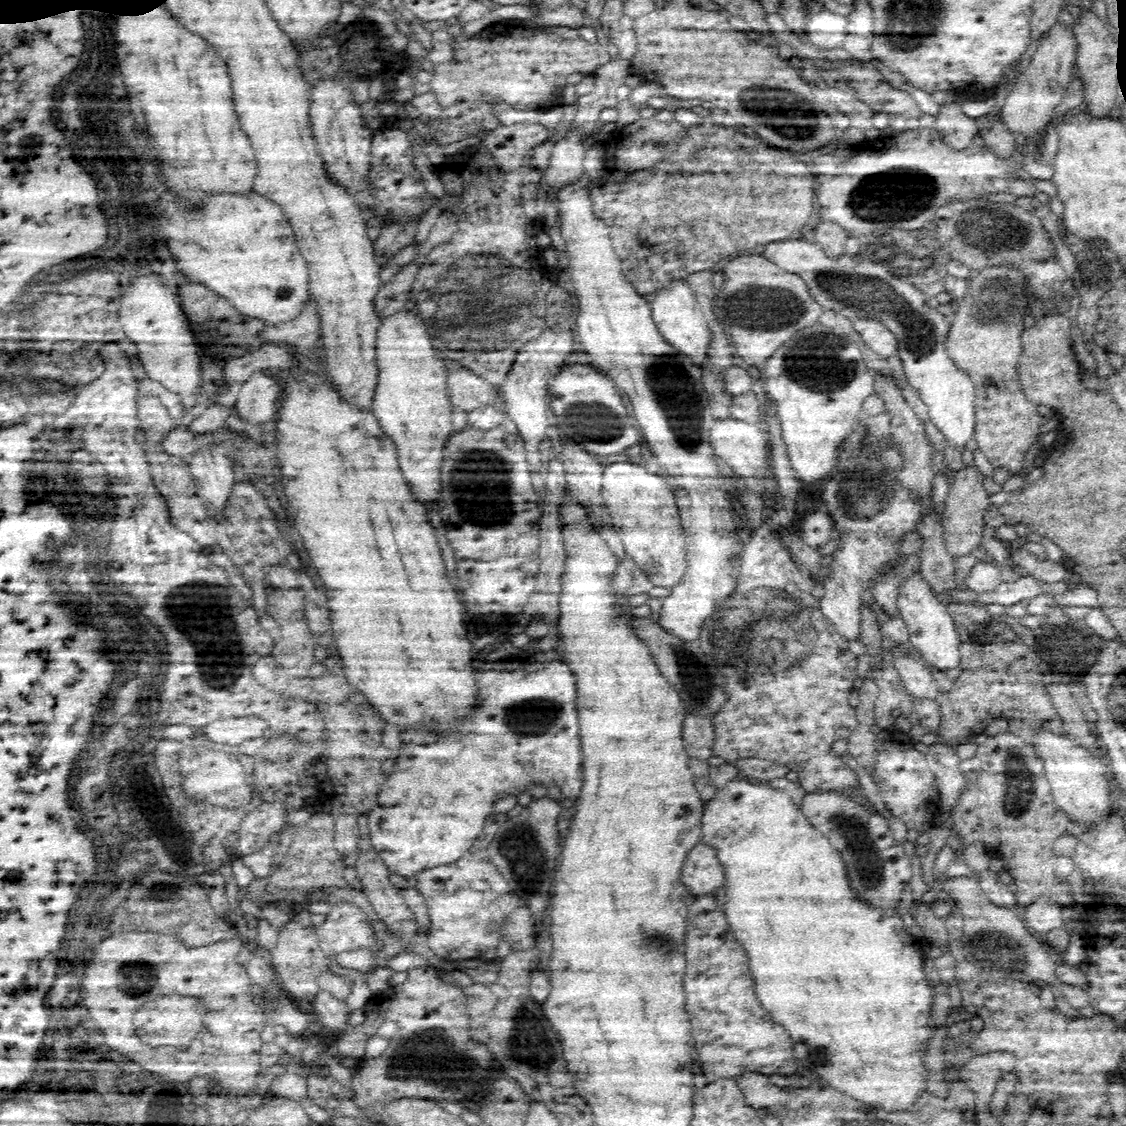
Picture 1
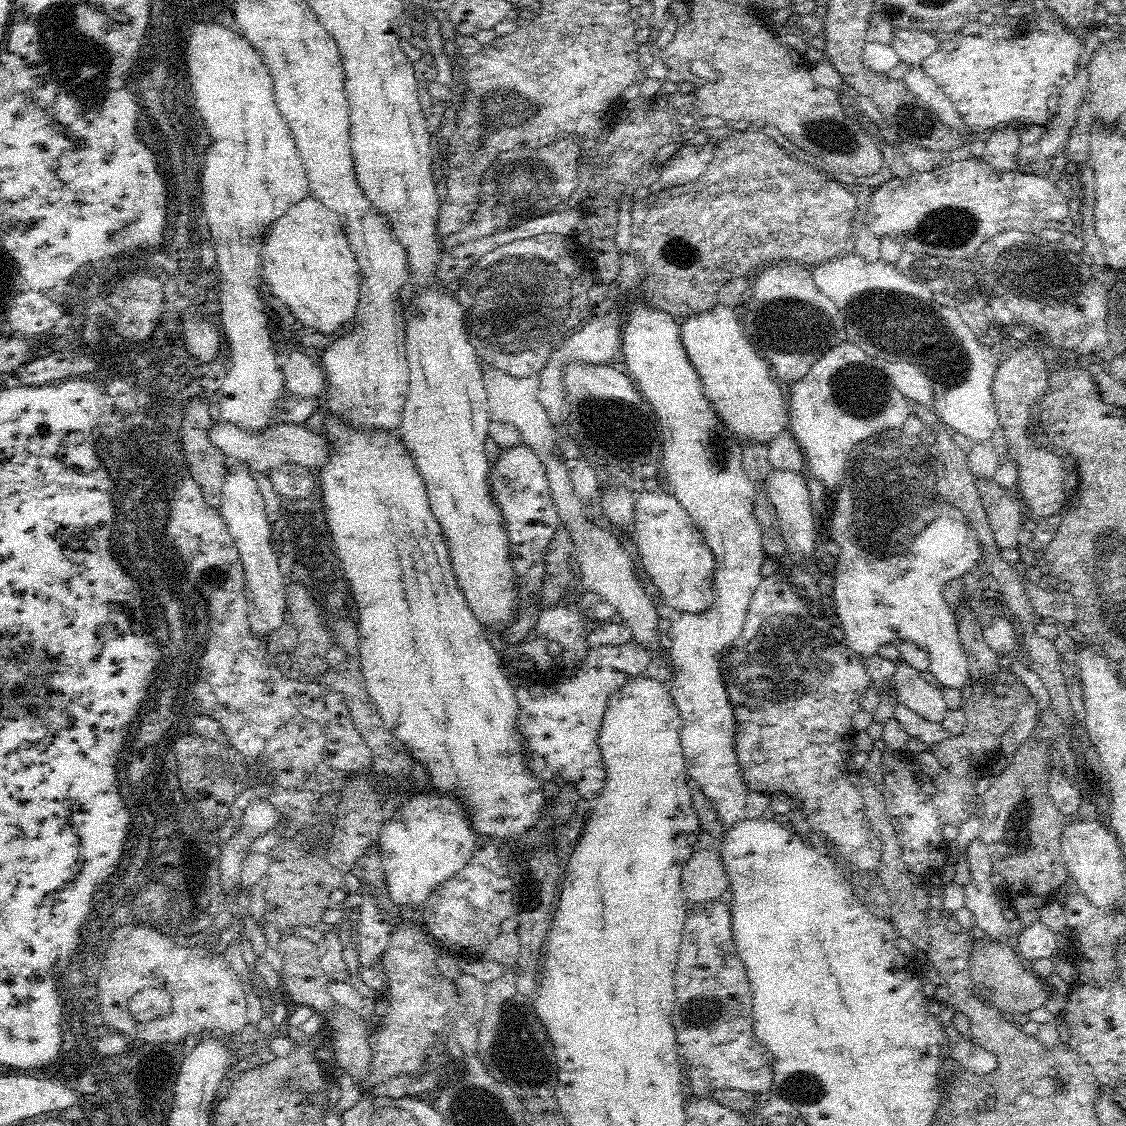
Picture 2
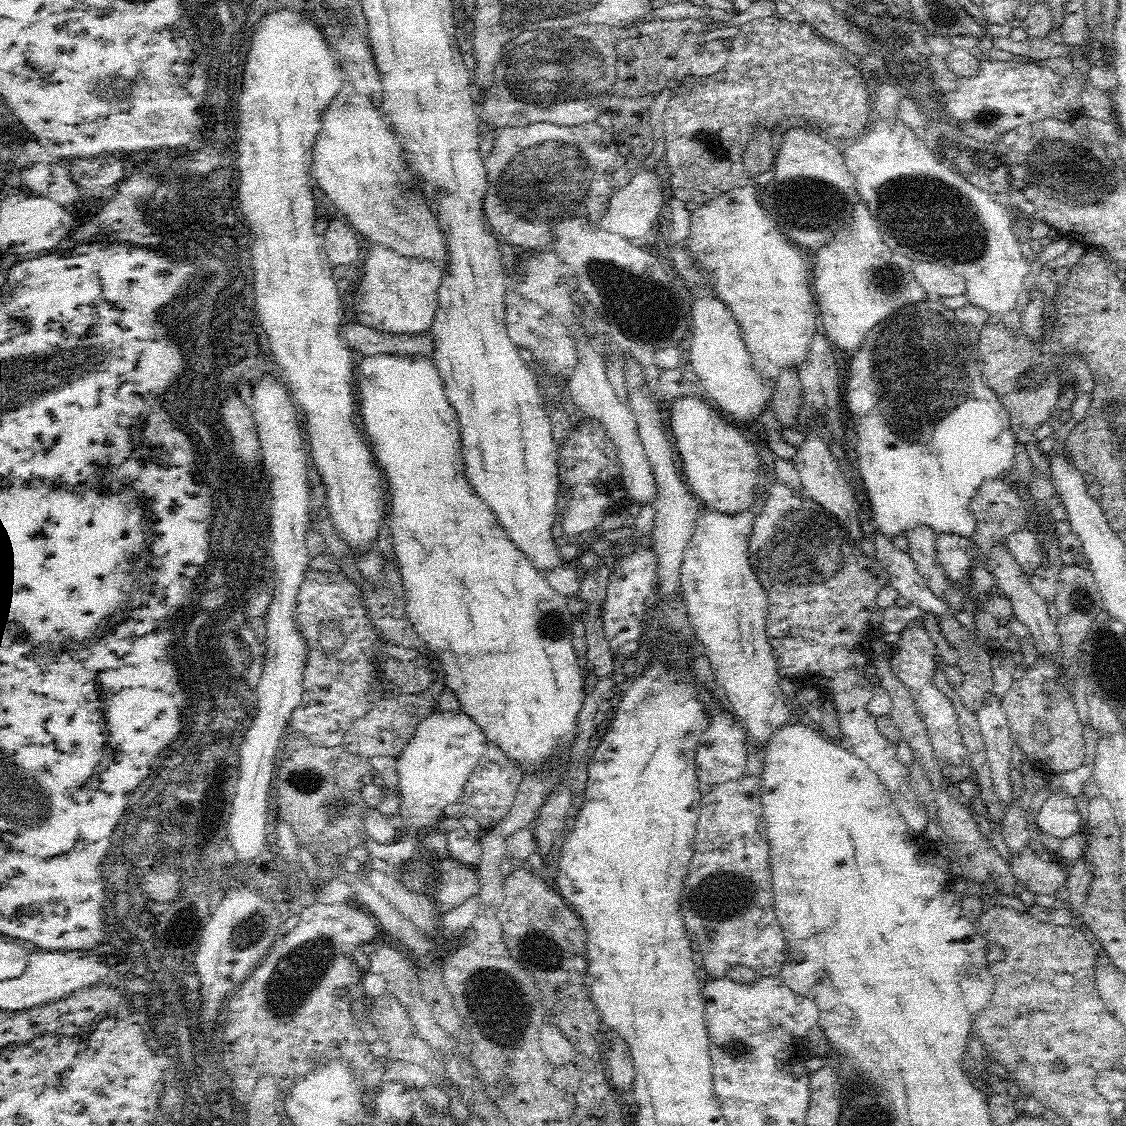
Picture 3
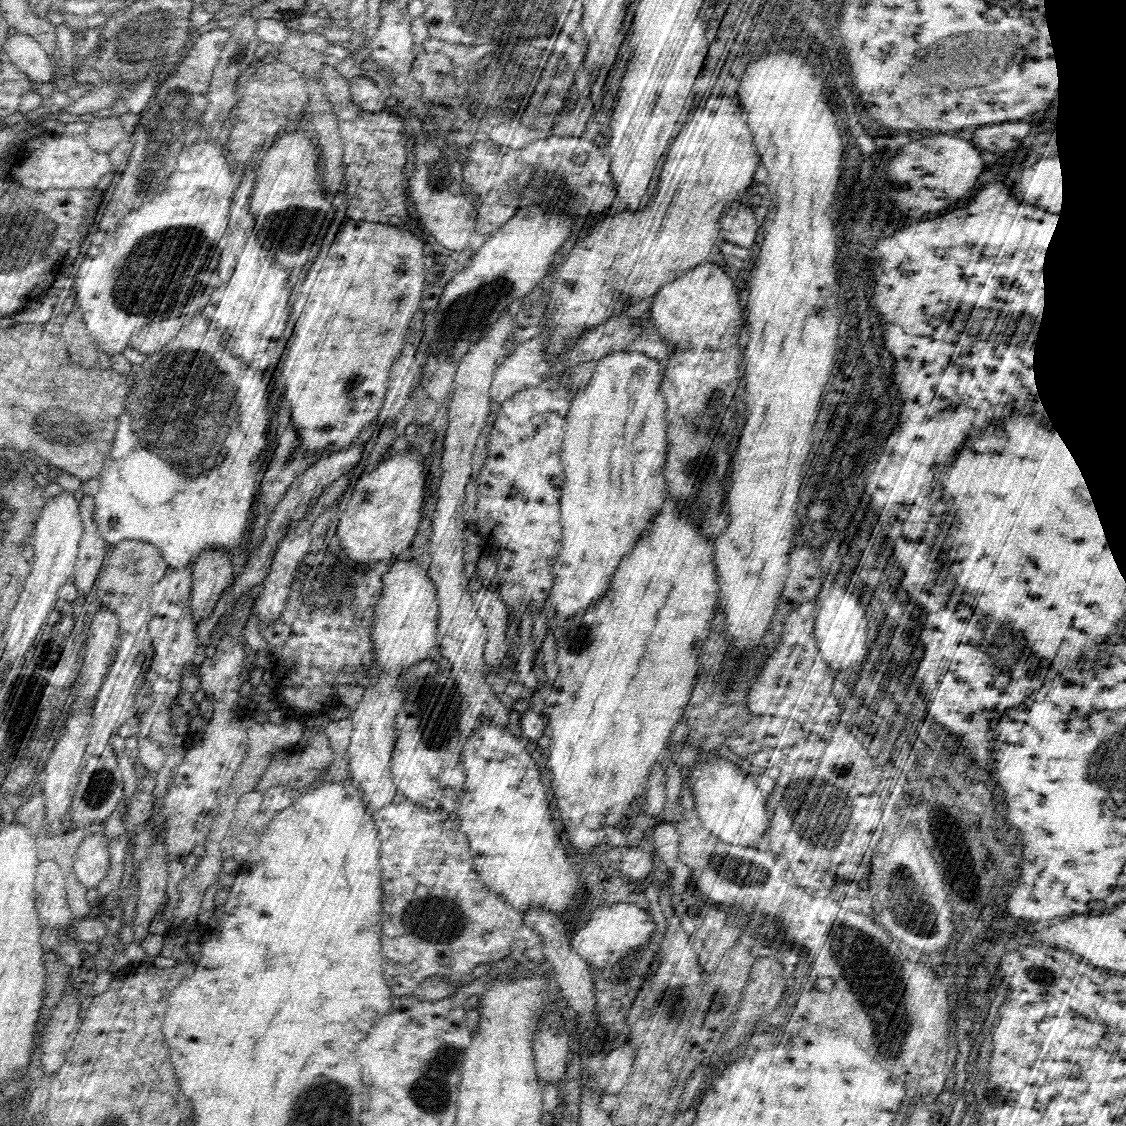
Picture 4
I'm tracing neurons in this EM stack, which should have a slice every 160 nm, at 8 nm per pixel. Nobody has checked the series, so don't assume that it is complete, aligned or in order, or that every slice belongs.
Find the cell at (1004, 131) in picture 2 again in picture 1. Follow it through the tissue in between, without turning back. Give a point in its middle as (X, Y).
(958, 131)

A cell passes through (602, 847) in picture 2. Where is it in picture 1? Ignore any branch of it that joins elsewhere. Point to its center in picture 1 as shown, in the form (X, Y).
(619, 957)

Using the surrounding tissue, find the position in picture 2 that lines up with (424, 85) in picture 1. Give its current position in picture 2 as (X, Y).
(482, 93)

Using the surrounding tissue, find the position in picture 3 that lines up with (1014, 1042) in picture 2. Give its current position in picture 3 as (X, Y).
(1037, 938)

